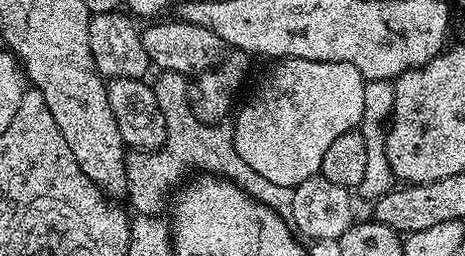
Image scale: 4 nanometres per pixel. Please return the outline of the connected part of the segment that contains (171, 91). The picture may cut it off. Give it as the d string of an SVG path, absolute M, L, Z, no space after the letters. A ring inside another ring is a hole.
M165 70L160 71L157 76L155 82L152 81L151 87L157 99L157 106L161 109L162 116L165 117L165 144L161 148L151 151L130 149L126 156L127 192L125 196L132 206L130 206L130 209L138 215L156 215L165 200L166 192L186 174L189 166L205 168L207 170L204 171L208 173L232 180L243 180L239 178L249 174L247 166L240 165L240 158L234 144L234 125L227 120L216 124L208 124L194 114L192 105L191 108L189 106L189 94L187 92L187 82L189 80L186 75Z

